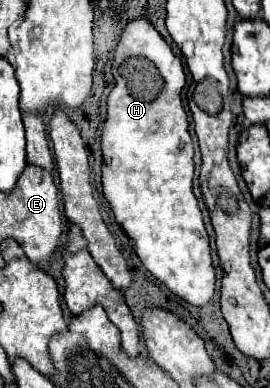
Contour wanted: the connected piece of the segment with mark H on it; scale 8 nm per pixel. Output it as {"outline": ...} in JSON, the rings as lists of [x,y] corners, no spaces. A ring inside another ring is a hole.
{"outline":[[[137,19],[131,21],[123,35],[121,41],[115,49],[115,59],[113,59],[113,77],[115,77],[115,87],[111,89],[111,95],[107,99],[107,121],[105,121],[105,129],[103,129],[103,139],[101,139],[101,147],[103,147],[103,193],[115,213],[115,221],[125,229],[125,233],[129,235],[129,239],[135,245],[135,253],[139,255],[139,259],[143,261],[143,265],[175,295],[179,295],[181,299],[185,299],[187,303],[195,305],[195,307],[203,307],[207,305],[213,295],[215,295],[215,269],[213,269],[213,259],[211,259],[211,247],[209,247],[209,235],[205,231],[203,225],[203,215],[199,209],[199,203],[193,195],[193,171],[195,171],[195,149],[193,149],[193,141],[189,135],[189,121],[187,121],[187,113],[183,109],[181,103],[181,89],[185,85],[185,73],[183,73],[183,63],[181,59],[171,51],[169,43],[151,27],[151,23],[147,19]]]}

